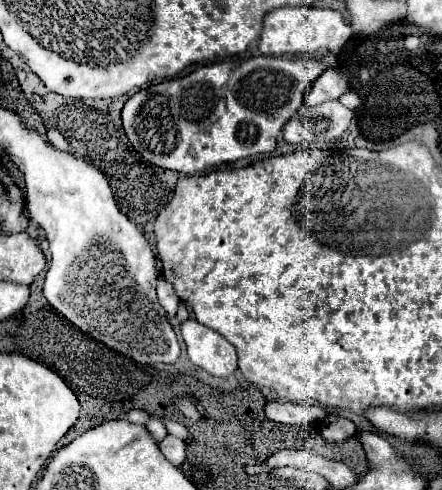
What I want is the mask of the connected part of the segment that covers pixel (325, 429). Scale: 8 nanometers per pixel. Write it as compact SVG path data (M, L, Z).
M329 416L327 422L321 424L321 436L327 442L341 442L355 434L355 424L343 416Z

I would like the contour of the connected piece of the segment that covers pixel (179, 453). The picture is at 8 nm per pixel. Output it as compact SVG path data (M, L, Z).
M171 434L161 440L161 450L167 456L167 460L175 466L185 464L185 460L187 460L187 444L181 442L179 438L171 436Z

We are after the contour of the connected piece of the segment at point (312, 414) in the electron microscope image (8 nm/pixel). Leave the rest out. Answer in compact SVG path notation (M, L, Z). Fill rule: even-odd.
M279 401L267 403L265 414L269 420L291 425L307 424L313 420L320 422L328 415L326 410L318 405L306 407Z

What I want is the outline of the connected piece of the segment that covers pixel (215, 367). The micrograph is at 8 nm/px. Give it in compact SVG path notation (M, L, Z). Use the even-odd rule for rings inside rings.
M189 318L181 324L181 336L187 344L191 362L211 376L229 376L237 370L237 350L219 332Z

